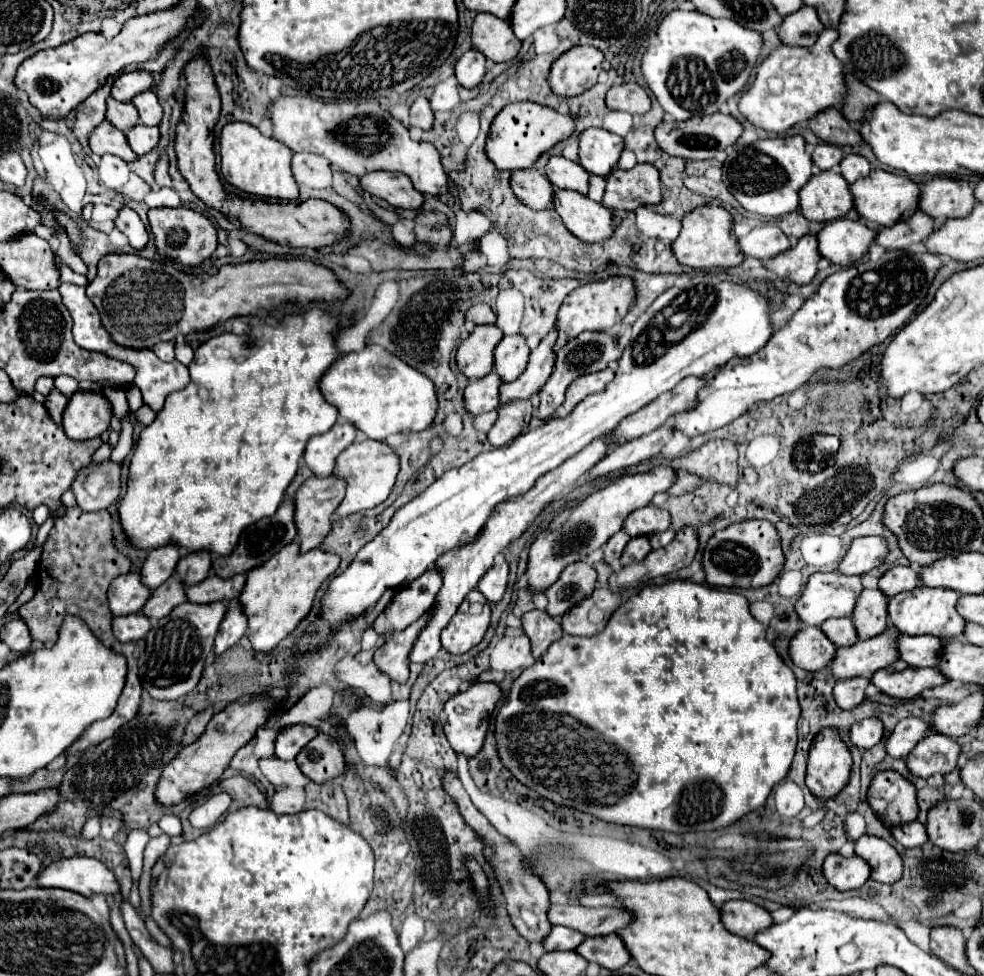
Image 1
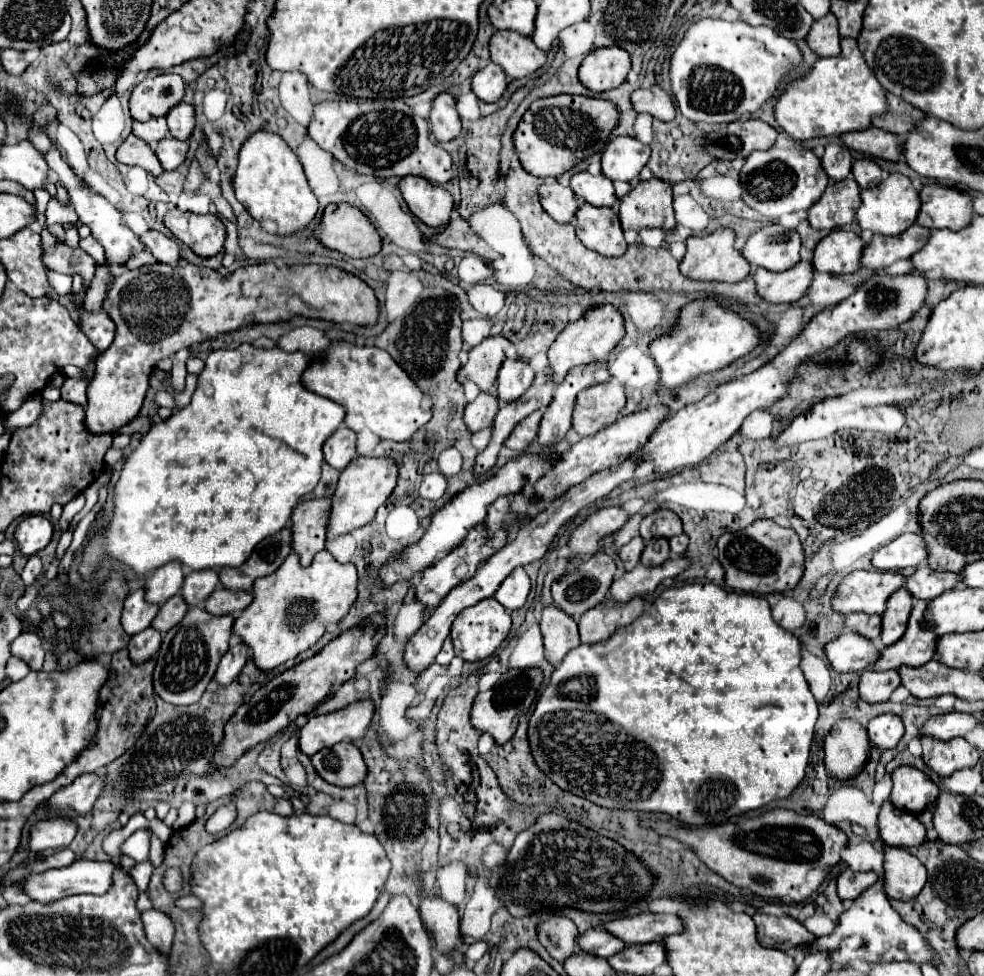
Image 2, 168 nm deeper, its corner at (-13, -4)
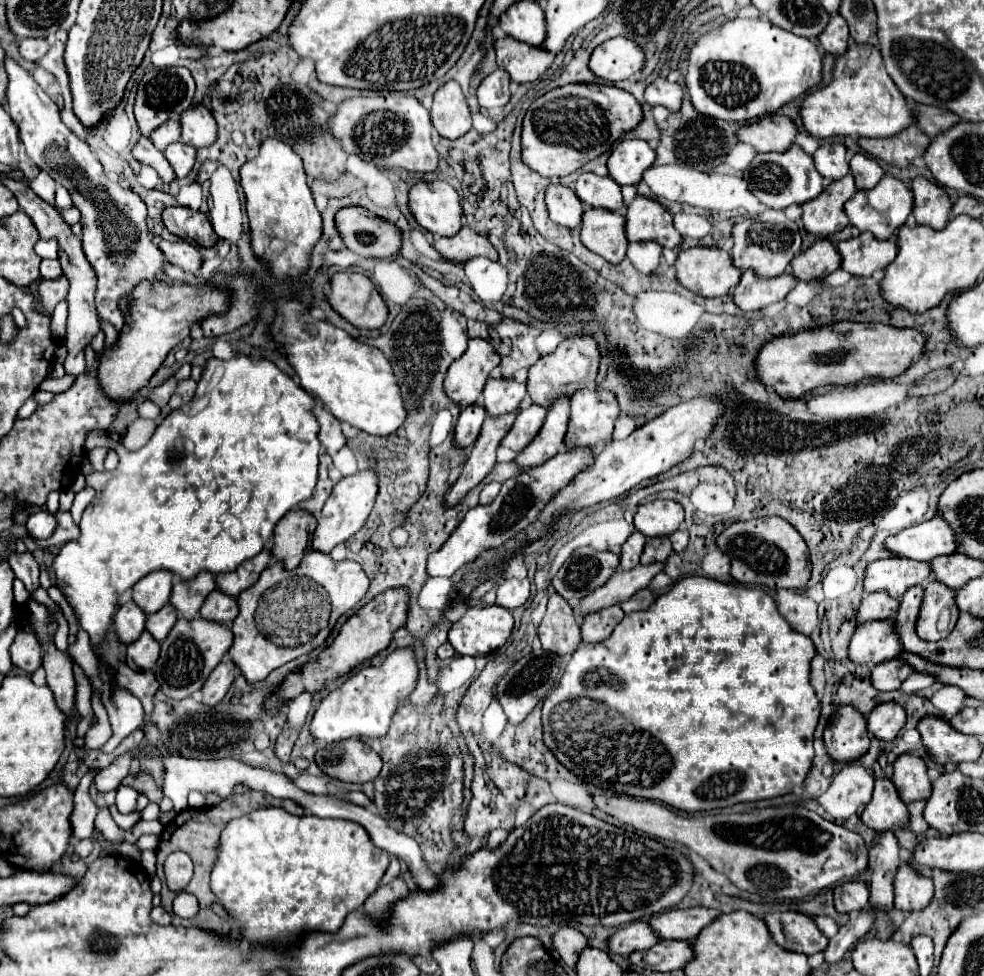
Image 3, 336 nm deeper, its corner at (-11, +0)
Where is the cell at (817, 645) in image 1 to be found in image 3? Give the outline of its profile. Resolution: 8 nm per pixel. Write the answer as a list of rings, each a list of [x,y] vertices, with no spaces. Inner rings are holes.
[[[868,621],[860,625],[848,645],[848,657],[852,663],[866,663],[868,667],[876,667],[878,663],[890,661],[898,657],[902,651],[900,639],[892,631],[890,621]]]

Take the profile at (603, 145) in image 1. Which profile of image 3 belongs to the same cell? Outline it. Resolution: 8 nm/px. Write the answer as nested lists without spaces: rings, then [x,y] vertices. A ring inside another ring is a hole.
[[[626,139],[620,141],[610,157],[608,157],[608,171],[610,177],[616,179],[620,185],[636,185],[642,179],[644,169],[648,169],[656,159],[654,149],[648,147],[642,139]]]

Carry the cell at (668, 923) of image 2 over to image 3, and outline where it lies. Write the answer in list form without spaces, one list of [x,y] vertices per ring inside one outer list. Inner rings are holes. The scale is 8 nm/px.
[[[668,909],[650,917],[648,925],[660,933],[660,939],[694,939],[702,927],[712,923],[720,913],[714,909]]]

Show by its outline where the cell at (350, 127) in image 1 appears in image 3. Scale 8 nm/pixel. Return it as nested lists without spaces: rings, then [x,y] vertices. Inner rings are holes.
[[[388,95],[344,99],[338,105],[338,111],[328,119],[328,127],[348,155],[360,155],[376,167],[404,169],[412,173],[432,173],[438,169],[440,155],[430,139],[430,113],[414,97]]]

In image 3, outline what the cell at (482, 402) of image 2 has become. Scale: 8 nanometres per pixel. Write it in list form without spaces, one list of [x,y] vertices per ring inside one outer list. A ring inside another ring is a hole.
[[[480,405],[464,407],[460,417],[458,417],[458,423],[454,427],[454,443],[458,447],[474,445],[474,441],[476,441],[476,437],[480,433],[480,427],[484,423],[484,417],[486,417],[484,407],[480,407]]]

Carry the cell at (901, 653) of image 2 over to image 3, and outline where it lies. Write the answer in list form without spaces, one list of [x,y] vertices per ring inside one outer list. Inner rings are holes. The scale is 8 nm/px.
[[[930,579],[924,591],[924,601],[916,621],[916,635],[924,641],[940,641],[950,635],[958,621],[954,589]]]

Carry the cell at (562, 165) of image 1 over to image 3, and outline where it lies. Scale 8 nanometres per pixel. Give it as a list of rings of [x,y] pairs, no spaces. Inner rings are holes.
[[[582,173],[576,181],[576,195],[588,207],[604,207],[610,211],[618,211],[622,207],[620,185],[612,177]]]

